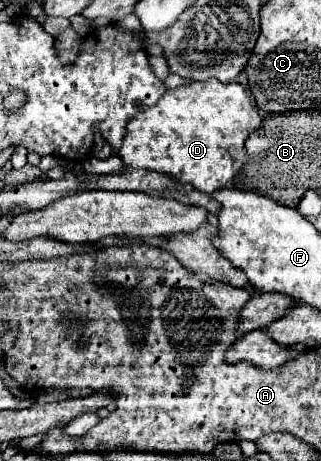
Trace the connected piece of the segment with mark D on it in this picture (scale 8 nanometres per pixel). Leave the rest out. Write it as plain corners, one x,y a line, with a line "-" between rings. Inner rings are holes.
217,79
193,81
189,85
169,89
155,107
143,111
137,119
133,119
117,155
129,169
161,171
177,177
181,183
191,183
203,193
213,193
217,189
223,189
243,169
245,163
237,159
237,155
245,151
247,137
251,135
251,131
261,127
261,121
263,119
257,111
257,105
251,103
249,93
241,83
221,83

